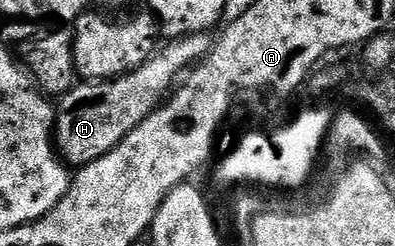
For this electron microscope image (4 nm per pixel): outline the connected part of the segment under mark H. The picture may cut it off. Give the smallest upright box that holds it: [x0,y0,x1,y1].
[53,32,213,166]

